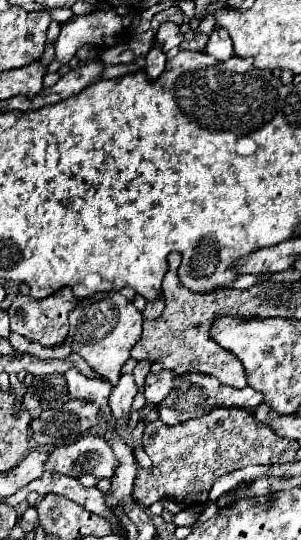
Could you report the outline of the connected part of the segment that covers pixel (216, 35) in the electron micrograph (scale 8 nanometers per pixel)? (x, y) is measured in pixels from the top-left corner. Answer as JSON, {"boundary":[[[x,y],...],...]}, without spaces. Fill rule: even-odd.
{"boundary":[[[225,29],[213,31],[213,33],[211,33],[211,37],[209,37],[209,45],[207,45],[205,53],[213,55],[213,57],[215,57],[215,59],[219,59],[219,61],[233,57],[233,43],[231,43],[229,33],[227,33]]]}

